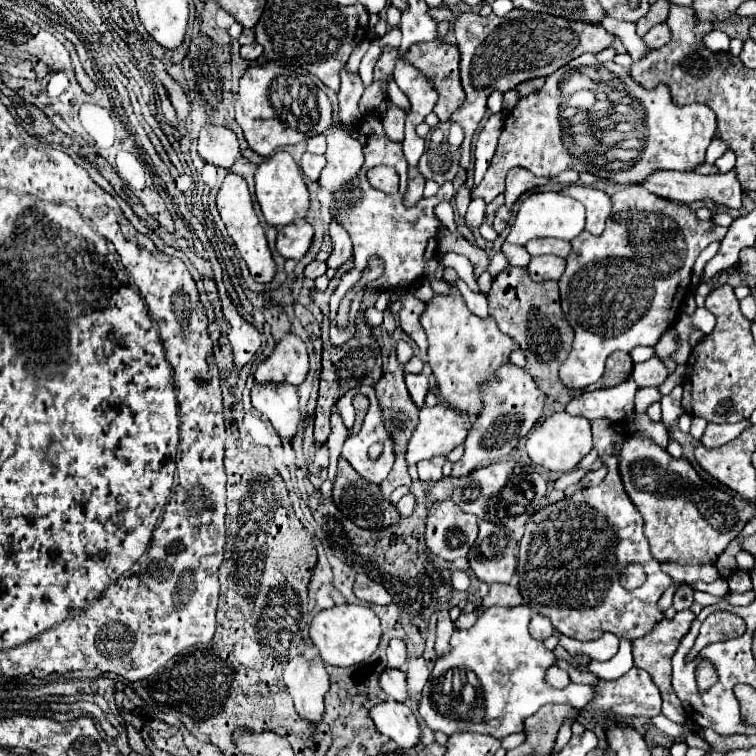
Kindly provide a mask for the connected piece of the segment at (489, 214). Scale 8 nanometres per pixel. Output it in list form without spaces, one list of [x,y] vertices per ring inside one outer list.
[[[501,194],[498,197],[496,197],[490,204],[487,205],[485,212],[486,219],[485,222],[488,225],[492,226],[497,209],[504,203],[505,203],[504,194]]]

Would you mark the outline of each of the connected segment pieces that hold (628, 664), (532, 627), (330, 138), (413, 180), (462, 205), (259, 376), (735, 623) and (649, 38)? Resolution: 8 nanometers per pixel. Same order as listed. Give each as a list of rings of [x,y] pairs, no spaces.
[[[621,641],[621,647],[617,651],[617,655],[605,663],[599,661],[591,661],[587,665],[589,671],[601,675],[601,679],[613,681],[619,679],[621,675],[625,675],[629,669],[633,667],[633,655],[631,655],[631,641]]]
[[[535,613],[529,623],[529,633],[533,639],[547,639],[555,633],[555,627],[551,625],[551,621],[547,621],[547,617]]]
[[[333,123],[327,133],[327,165],[321,171],[319,183],[341,183],[345,185],[351,177],[355,177],[357,169],[363,165],[363,147],[351,133],[343,127],[343,123]]]
[[[409,167],[409,181],[407,181],[407,205],[415,205],[417,199],[423,197],[425,177],[419,173],[417,167]]]
[[[461,185],[455,193],[455,207],[457,207],[457,213],[459,217],[463,219],[465,217],[465,211],[467,211],[467,205],[471,201],[471,189],[467,185]]]
[[[287,333],[283,341],[277,343],[271,357],[261,363],[255,371],[255,381],[261,385],[281,385],[289,383],[293,387],[299,387],[309,373],[309,359],[305,343],[293,335]]]
[[[717,611],[713,615],[709,615],[703,625],[701,625],[701,631],[699,631],[699,637],[693,645],[693,649],[689,651],[687,655],[687,661],[693,661],[697,659],[697,653],[709,645],[709,643],[715,643],[715,641],[721,641],[721,639],[731,639],[731,637],[739,637],[745,633],[745,621],[733,613],[727,613],[727,611]]]
[[[655,25],[655,27],[643,37],[647,49],[659,49],[659,47],[667,45],[669,39],[671,39],[671,31],[667,29],[667,25]]]

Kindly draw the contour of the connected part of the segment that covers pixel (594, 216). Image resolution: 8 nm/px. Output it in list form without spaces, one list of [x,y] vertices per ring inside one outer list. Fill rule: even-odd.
[[[565,185],[561,189],[563,195],[569,195],[577,201],[581,201],[587,209],[587,225],[585,229],[589,233],[601,235],[605,229],[605,219],[611,213],[611,199],[605,191],[599,191],[595,187],[585,187],[585,185]]]

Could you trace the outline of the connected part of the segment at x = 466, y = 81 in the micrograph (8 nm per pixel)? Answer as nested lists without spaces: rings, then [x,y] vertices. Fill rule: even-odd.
[[[521,9],[509,11],[505,17],[489,15],[481,17],[477,13],[461,13],[455,21],[457,47],[461,51],[461,83],[465,89],[465,103],[453,113],[451,121],[459,123],[465,131],[461,145],[461,167],[467,171],[471,165],[471,141],[479,129],[481,119],[487,111],[487,97],[493,91],[509,91],[519,83],[547,77],[561,65],[583,53],[599,53],[607,49],[613,37],[601,25],[583,25],[567,21],[563,17],[551,17],[545,13],[529,13]]]

